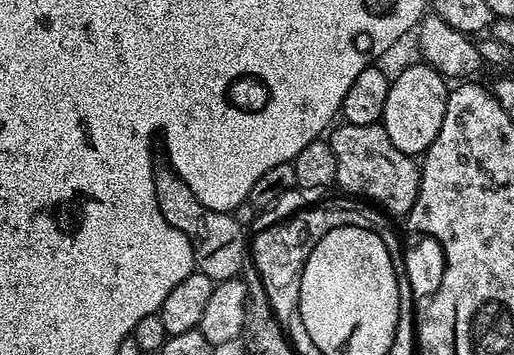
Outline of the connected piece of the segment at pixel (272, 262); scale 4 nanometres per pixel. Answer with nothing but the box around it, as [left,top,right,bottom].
[250,206,320,333]

